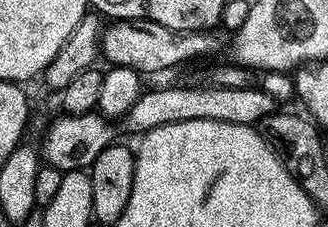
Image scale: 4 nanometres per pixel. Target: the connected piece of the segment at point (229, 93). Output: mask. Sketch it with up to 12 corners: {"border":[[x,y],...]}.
{"border":[[261,87],[154,88],[131,106],[145,134],[176,122],[257,125]]}

